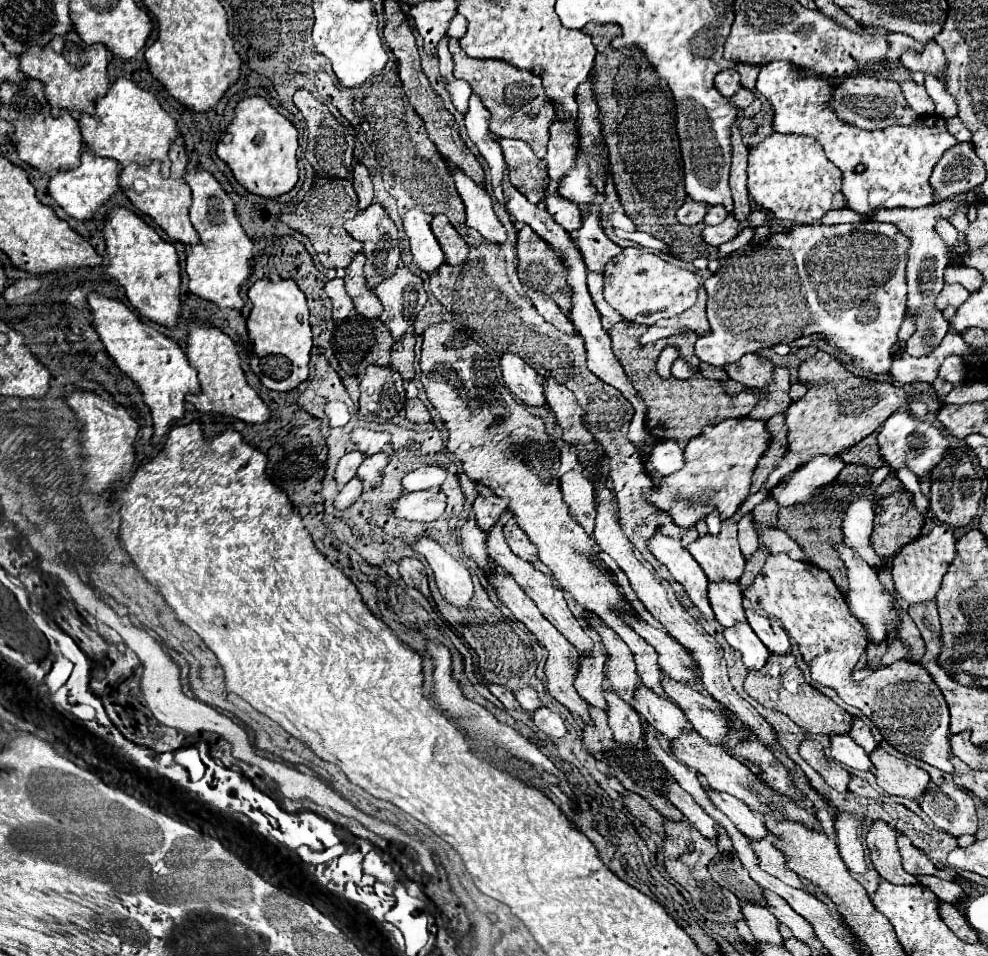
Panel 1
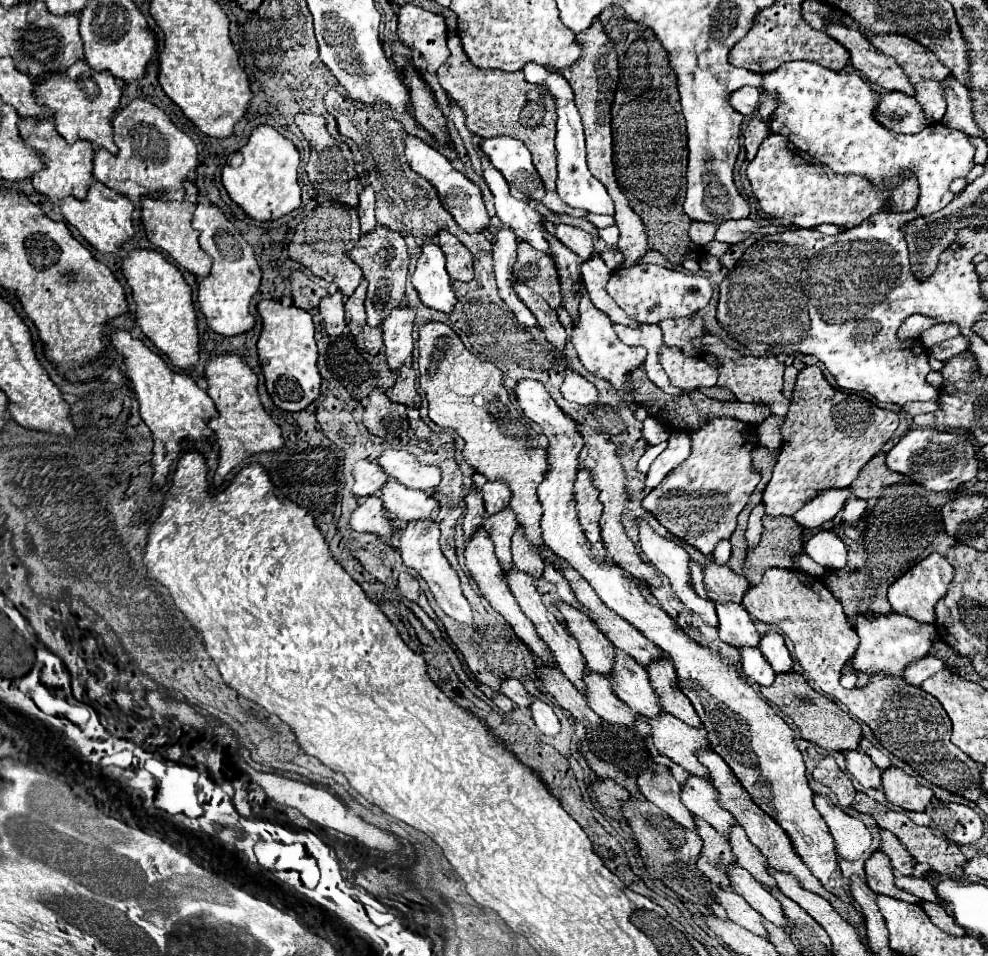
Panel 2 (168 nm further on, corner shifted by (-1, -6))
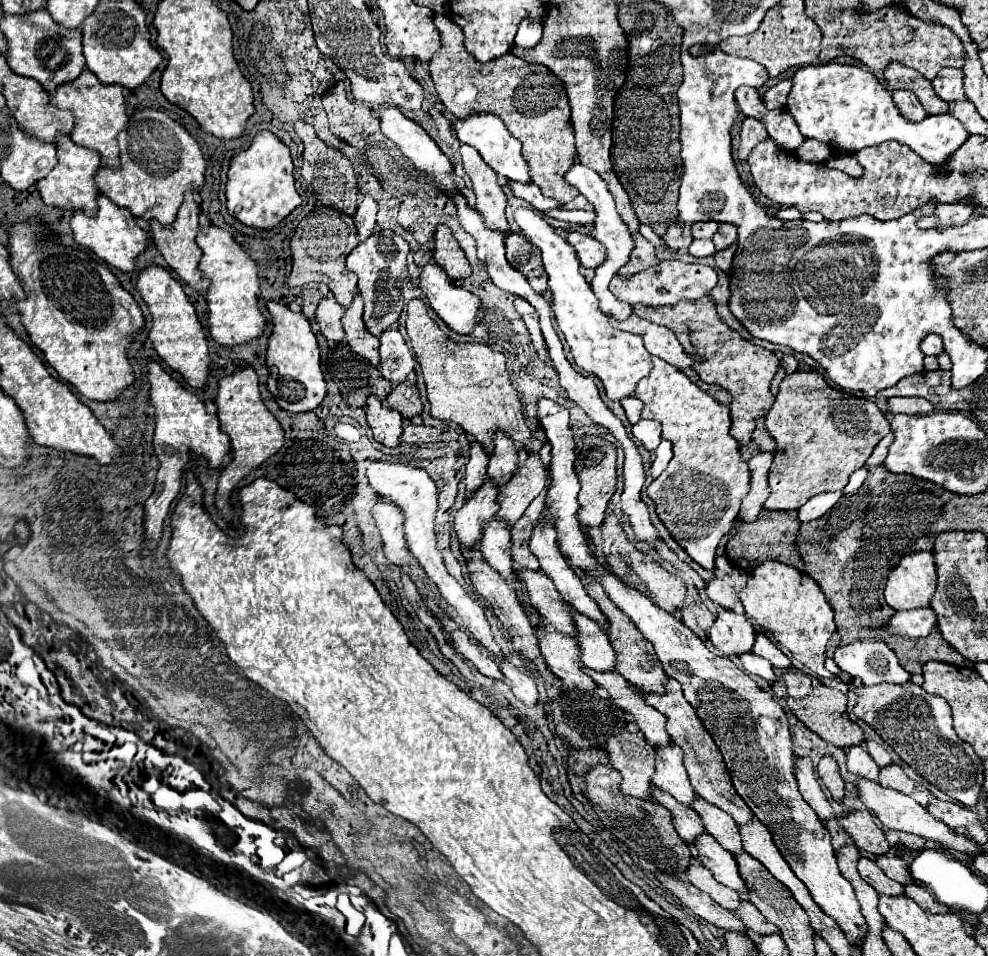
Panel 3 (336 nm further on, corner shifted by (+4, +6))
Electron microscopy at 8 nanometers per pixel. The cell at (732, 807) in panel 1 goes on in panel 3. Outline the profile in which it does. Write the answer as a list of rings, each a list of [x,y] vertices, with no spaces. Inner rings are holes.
[[[676,744],[656,748],[656,772],[652,776],[652,784],[668,794],[672,794],[682,804],[692,804],[696,792],[690,784],[686,766],[684,766],[684,750]]]

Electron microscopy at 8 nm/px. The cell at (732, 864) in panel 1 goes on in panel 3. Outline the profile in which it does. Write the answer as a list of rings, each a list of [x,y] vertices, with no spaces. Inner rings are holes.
[[[660,788],[654,790],[654,800],[672,812],[672,816],[676,820],[676,832],[680,834],[680,838],[686,844],[694,844],[706,832],[700,814],[696,814],[696,810],[692,810],[690,806],[680,804],[678,800],[674,800],[672,796],[668,796]]]

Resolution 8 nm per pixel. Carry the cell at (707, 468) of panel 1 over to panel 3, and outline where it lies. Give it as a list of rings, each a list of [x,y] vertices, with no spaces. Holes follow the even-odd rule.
[[[652,356],[652,370],[650,376],[640,380],[634,392],[636,398],[644,402],[642,418],[652,418],[662,424],[662,438],[670,440],[674,444],[674,456],[666,470],[648,484],[646,492],[656,504],[656,512],[668,532],[678,540],[678,544],[690,554],[692,560],[696,560],[700,566],[714,570],[714,558],[718,542],[724,534],[728,534],[730,524],[738,516],[740,502],[750,490],[750,470],[748,464],[740,460],[738,442],[730,436],[730,408],[702,392],[696,384],[690,382],[686,374],[672,368],[668,362],[664,362],[658,356]]]

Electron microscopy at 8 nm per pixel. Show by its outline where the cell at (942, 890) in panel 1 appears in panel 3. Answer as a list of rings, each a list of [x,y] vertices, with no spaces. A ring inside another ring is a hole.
[[[878,856],[876,864],[884,870],[884,874],[900,884],[914,884],[916,880],[912,880],[912,874],[908,870],[908,864],[902,858],[890,858],[890,856]]]

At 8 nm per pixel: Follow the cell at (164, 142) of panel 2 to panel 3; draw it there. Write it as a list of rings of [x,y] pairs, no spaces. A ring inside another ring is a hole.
[[[140,108],[128,118],[128,126],[118,134],[120,168],[98,168],[94,180],[102,194],[114,204],[126,206],[134,216],[158,220],[170,226],[182,204],[186,190],[200,190],[204,184],[204,158],[198,142],[186,128],[168,114],[154,108]]]

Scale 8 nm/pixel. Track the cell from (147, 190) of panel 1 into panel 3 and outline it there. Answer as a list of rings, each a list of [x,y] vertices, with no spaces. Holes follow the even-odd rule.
[[[188,190],[184,194],[184,202],[180,206],[180,212],[176,216],[176,220],[172,222],[172,226],[162,226],[160,222],[152,220],[150,228],[152,228],[152,240],[156,244],[156,248],[162,252],[164,260],[168,262],[170,268],[174,268],[178,272],[178,276],[188,282],[192,288],[196,288],[198,292],[206,292],[208,288],[208,278],[198,270],[198,262],[202,258],[202,250],[196,244],[196,234],[198,234],[198,214],[200,214],[200,204],[196,200],[196,192]]]

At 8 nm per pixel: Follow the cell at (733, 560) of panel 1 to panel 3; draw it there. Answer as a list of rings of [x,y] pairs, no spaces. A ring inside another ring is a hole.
[[[734,568],[730,574],[706,582],[706,596],[722,608],[736,608],[740,600],[738,592],[744,588],[744,584],[746,572],[742,568]]]

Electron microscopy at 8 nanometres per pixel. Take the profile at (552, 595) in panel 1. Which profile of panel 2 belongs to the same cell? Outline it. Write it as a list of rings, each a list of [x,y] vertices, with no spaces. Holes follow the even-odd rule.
[[[505,508],[497,514],[491,514],[483,526],[491,534],[491,540],[495,542],[497,560],[501,562],[503,568],[509,568],[513,564],[511,562],[511,536],[519,526],[515,512],[511,508]]]

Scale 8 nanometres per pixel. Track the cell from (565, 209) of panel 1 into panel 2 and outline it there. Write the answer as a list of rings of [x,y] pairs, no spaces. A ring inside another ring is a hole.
[[[557,224],[555,226],[555,236],[557,236],[557,240],[561,240],[561,244],[565,244],[569,250],[573,250],[583,262],[589,260],[589,256],[595,254],[593,238],[587,232],[583,232],[581,228],[573,228],[573,226],[567,226],[567,224]]]

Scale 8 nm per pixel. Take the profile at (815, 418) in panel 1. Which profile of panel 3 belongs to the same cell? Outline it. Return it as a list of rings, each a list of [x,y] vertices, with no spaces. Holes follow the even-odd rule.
[[[796,370],[792,374],[786,374],[786,378],[782,380],[776,402],[772,410],[766,414],[766,428],[770,436],[776,440],[776,452],[768,474],[770,496],[766,498],[764,508],[798,510],[808,498],[820,492],[842,490],[848,484],[850,474],[866,464],[874,446],[890,432],[890,422],[874,402],[850,396],[850,392],[828,386],[828,382],[822,378],[820,372]]]

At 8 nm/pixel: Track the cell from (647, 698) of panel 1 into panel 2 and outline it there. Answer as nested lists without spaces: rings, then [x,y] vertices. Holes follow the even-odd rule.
[[[625,652],[615,654],[609,680],[615,696],[621,702],[625,702],[631,710],[647,718],[659,716],[661,702],[647,680],[647,672],[629,654]]]

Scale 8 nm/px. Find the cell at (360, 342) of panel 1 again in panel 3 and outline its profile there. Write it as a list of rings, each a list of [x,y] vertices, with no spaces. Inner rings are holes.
[[[346,342],[332,346],[326,364],[330,378],[336,384],[342,384],[340,394],[350,406],[364,406],[366,396],[370,394],[384,400],[392,388],[390,380],[386,380],[374,364],[368,364],[368,360],[354,354]]]

